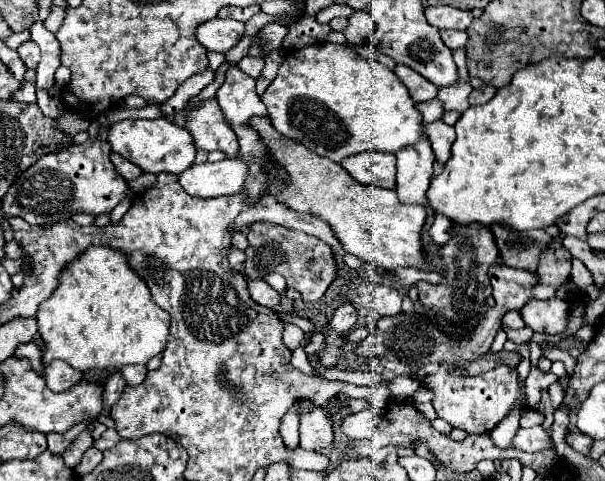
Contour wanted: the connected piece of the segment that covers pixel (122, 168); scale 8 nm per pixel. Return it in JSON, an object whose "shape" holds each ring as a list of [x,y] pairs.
{"shape":[[[113,152],[113,154],[111,154],[111,162],[113,162],[117,174],[123,176],[127,182],[129,182],[129,180],[135,180],[135,178],[139,178],[139,176],[143,174],[143,170],[139,170],[139,166],[127,162],[121,154],[115,154],[115,152]]]}

